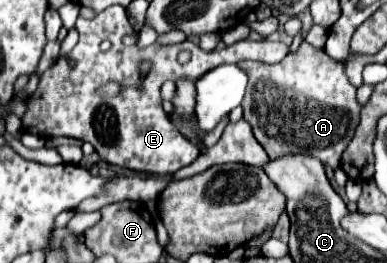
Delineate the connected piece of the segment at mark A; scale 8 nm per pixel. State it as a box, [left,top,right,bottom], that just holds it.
[239,41,361,167]

